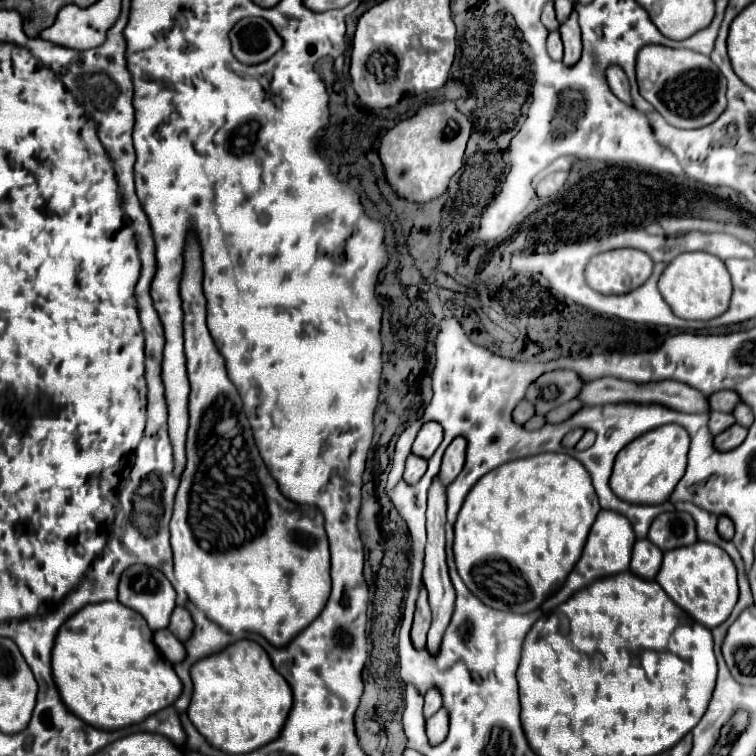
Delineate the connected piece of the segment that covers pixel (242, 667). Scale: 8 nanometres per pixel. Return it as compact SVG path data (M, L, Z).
M238 640L226 650L202 658L192 666L192 680L194 694L188 718L216 750L250 754L280 736L292 708L292 690L260 644Z

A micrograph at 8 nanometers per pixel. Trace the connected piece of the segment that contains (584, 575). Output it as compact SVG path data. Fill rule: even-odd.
M600 510L598 518L596 518L596 522L590 530L590 536L588 536L588 542L584 546L582 558L578 560L578 564L574 566L574 570L566 578L564 586L542 604L542 610L544 612L554 610L558 604L566 602L576 590L588 586L590 582L594 582L598 578L612 576L612 574L618 574L618 572L626 572L628 566L630 566L630 552L632 552L634 542L636 542L636 536L634 536L632 524L626 520L626 516L622 516L618 512L610 512L610 510Z

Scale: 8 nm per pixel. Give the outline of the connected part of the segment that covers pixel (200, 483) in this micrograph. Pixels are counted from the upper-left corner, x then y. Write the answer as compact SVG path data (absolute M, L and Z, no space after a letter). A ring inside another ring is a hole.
M190 234L188 236L188 244L186 244L186 252L184 252L186 264L184 264L184 276L182 276L182 286L180 286L180 294L184 300L184 354L186 354L186 366L188 366L188 378L190 378L190 402L188 402L188 412L190 412L190 430L188 430L188 440L186 440L186 468L180 476L180 486L176 492L176 500L174 500L174 512L170 520L170 543L173 552L173 568L176 580L184 586L190 602L202 610L212 622L216 622L224 632L236 634L236 632L256 632L262 634L270 644L274 646L286 646L296 634L300 634L324 608L328 596L330 596L330 550L328 550L328 536L324 530L324 516L316 506L302 506L296 504L288 498L282 496L282 492L278 490L276 480L270 476L264 460L260 458L260 452L256 448L248 418L242 410L242 400L238 396L238 390L234 388L234 384L228 380L226 376L226 366L224 366L224 358L218 352L208 326L206 326L206 300L202 294L202 260L200 260L200 246L196 242L196 236Z

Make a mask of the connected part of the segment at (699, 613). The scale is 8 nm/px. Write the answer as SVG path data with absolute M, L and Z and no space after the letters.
M696 542L686 548L668 550L664 554L656 582L686 614L690 614L698 624L710 630L720 626L730 616L738 600L734 562L730 560L730 556L726 556L726 552L722 552L722 548L710 542Z

